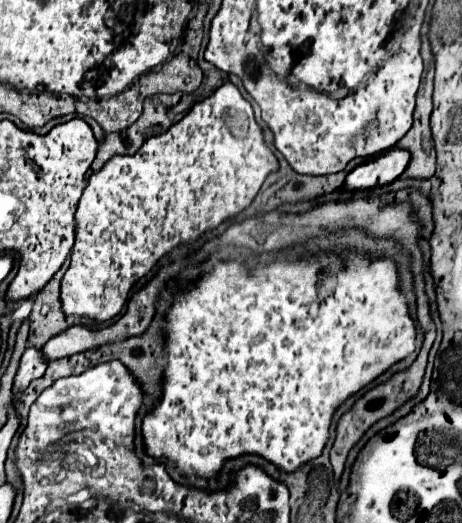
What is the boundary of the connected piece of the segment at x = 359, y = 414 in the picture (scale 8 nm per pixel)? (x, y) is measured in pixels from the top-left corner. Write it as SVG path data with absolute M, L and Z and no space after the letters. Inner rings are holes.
M416 360L408 370L404 370L404 372L400 372L400 374L392 376L388 382L384 382L384 384L372 388L370 392L366 392L366 394L352 406L352 410L342 416L342 420L338 422L338 428L336 428L336 442L334 442L332 450L330 450L330 462L332 462L332 468L334 468L334 482L336 482L336 484L338 484L340 476L342 476L342 472L344 472L344 462L346 462L346 456L348 456L348 452L352 450L352 446L364 436L364 432L366 432L372 424L376 424L378 420L382 420L382 418L386 418L386 416L390 416L390 414L396 412L404 402L408 402L410 398L414 398L414 396L418 394L420 384L422 384L422 378L424 378L424 370L426 370L426 362ZM408 380L414 380L416 384L410 386Z

